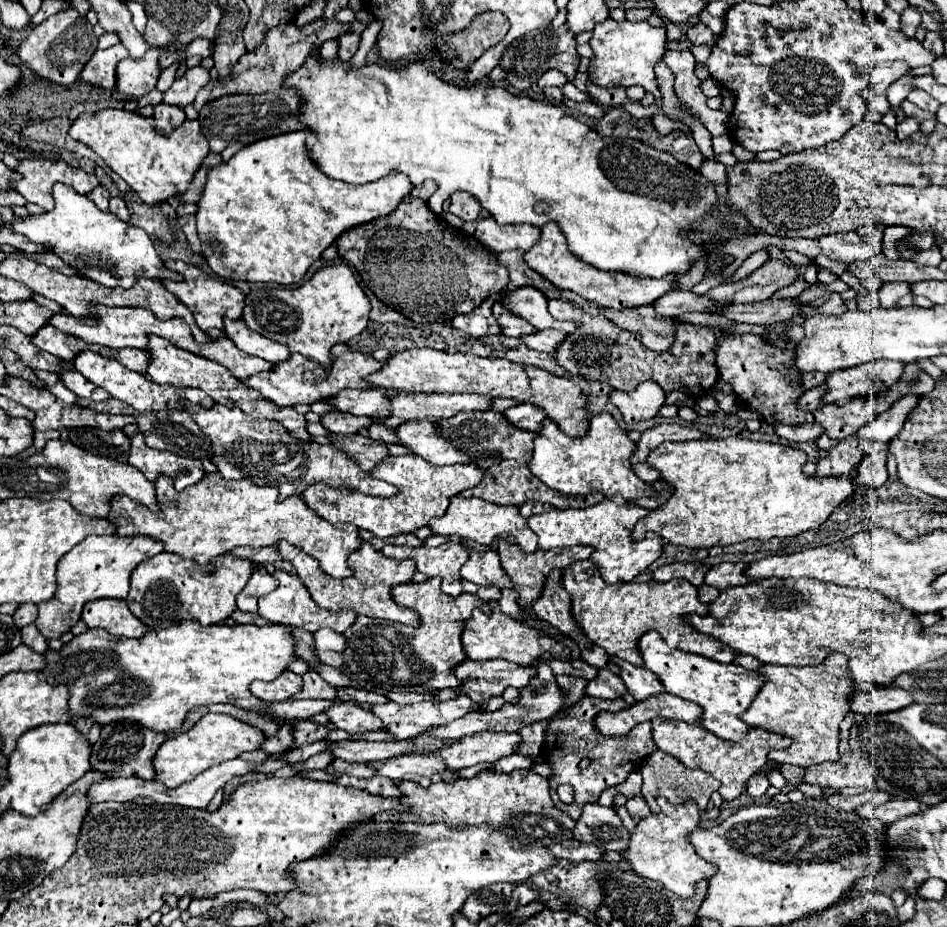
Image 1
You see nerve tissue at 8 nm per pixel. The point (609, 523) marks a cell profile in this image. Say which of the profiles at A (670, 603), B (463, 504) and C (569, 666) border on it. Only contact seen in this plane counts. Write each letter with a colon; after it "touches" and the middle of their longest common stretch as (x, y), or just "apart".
A: touches (603, 578)
B: touches (533, 533)
C: apart

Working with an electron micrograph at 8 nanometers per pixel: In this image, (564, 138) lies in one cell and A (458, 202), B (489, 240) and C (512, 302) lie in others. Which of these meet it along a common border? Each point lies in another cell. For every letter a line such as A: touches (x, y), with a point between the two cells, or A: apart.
A: touches (470, 194)
B: touches (513, 224)
C: apart

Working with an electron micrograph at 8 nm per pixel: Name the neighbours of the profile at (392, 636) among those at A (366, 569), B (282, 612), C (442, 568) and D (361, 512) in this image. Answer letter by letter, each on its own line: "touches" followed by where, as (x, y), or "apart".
A: touches (399, 605)
B: touches (351, 624)
C: touches (442, 588)
D: apart

